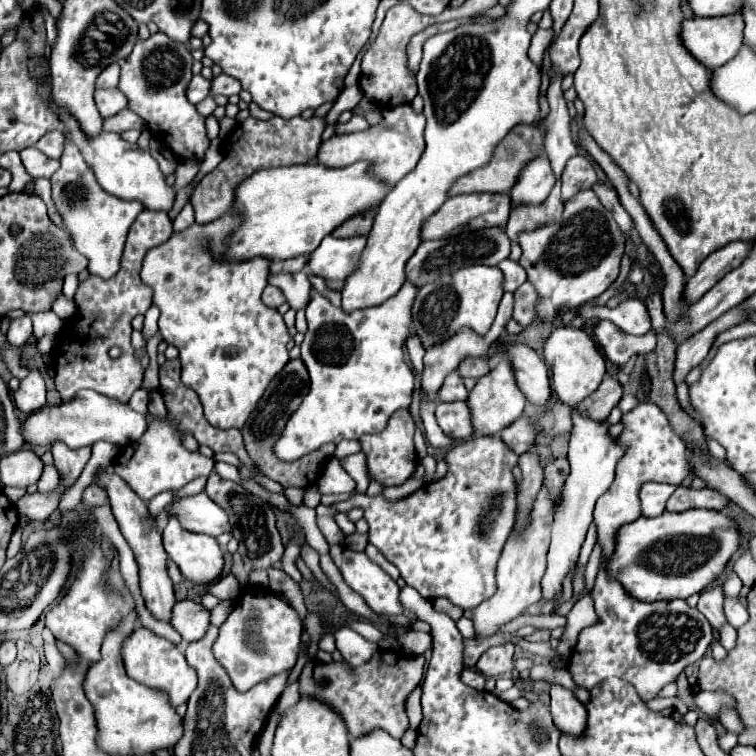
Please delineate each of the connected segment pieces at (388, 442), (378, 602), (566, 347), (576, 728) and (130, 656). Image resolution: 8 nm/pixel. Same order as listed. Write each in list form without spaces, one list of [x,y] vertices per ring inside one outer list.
[[[399,409],[395,411],[389,421],[387,427],[381,433],[373,433],[373,435],[361,435],[359,443],[361,443],[361,451],[365,453],[367,459],[367,475],[369,479],[375,479],[381,485],[401,485],[405,483],[413,471],[415,471],[415,461],[417,461],[417,453],[413,447],[413,431],[415,431],[415,423],[409,415],[407,409]]]
[[[331,545],[331,559],[339,567],[345,583],[353,591],[357,591],[375,613],[389,613],[389,615],[397,615],[397,617],[403,615],[411,623],[415,621],[415,613],[409,611],[409,609],[405,609],[401,605],[401,601],[399,601],[399,587],[397,587],[397,583],[381,567],[377,567],[375,563],[371,563],[365,553],[353,553],[345,545]]]
[[[561,325],[551,331],[551,335],[545,339],[543,345],[543,359],[551,367],[551,387],[553,393],[565,403],[575,407],[579,401],[583,401],[587,395],[591,395],[606,373],[605,359],[593,341],[591,335],[587,335],[583,329],[575,329],[569,325]]]
[[[553,685],[549,709],[553,715],[555,727],[563,735],[573,735],[573,737],[583,735],[585,725],[587,725],[587,709],[577,701],[573,691],[569,691],[561,685]]]
[[[137,627],[135,633],[129,635],[127,643],[123,643],[123,661],[125,661],[127,675],[131,675],[137,683],[167,691],[169,701],[171,701],[173,707],[187,701],[189,695],[197,687],[197,673],[185,661],[183,649],[179,645],[155,635],[153,631],[149,631],[145,627]]]

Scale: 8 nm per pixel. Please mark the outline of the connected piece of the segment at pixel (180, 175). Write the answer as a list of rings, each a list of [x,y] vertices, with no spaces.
[[[187,160],[187,161],[181,161],[178,163],[175,170],[175,184],[173,188],[177,191],[179,188],[182,188],[189,184],[196,174],[199,171],[200,166],[198,163],[195,163],[195,161]]]

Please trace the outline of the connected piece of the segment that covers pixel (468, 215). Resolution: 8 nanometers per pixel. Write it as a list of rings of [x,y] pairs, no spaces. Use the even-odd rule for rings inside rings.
[[[469,193],[469,195],[457,195],[457,197],[449,197],[421,227],[421,239],[443,239],[445,235],[457,231],[459,227],[469,229],[471,223],[477,221],[477,227],[505,227],[507,217],[511,211],[511,199],[503,193]],[[481,217],[481,223],[479,223]]]

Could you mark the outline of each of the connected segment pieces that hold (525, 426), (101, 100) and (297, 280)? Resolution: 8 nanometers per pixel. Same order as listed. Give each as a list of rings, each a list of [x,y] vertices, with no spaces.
[[[519,417],[515,423],[505,427],[505,431],[501,431],[501,439],[513,453],[521,455],[521,453],[529,451],[537,433],[539,433],[537,425],[531,417]]]
[[[118,88],[105,89],[105,91],[99,89],[95,93],[95,103],[97,103],[99,113],[101,113],[103,119],[109,119],[109,117],[113,117],[119,111],[123,111],[123,109],[129,107],[129,101],[125,99],[125,95]]]
[[[303,271],[293,273],[293,275],[269,275],[269,283],[283,291],[291,309],[299,311],[299,309],[305,309],[309,305],[311,283]]]

